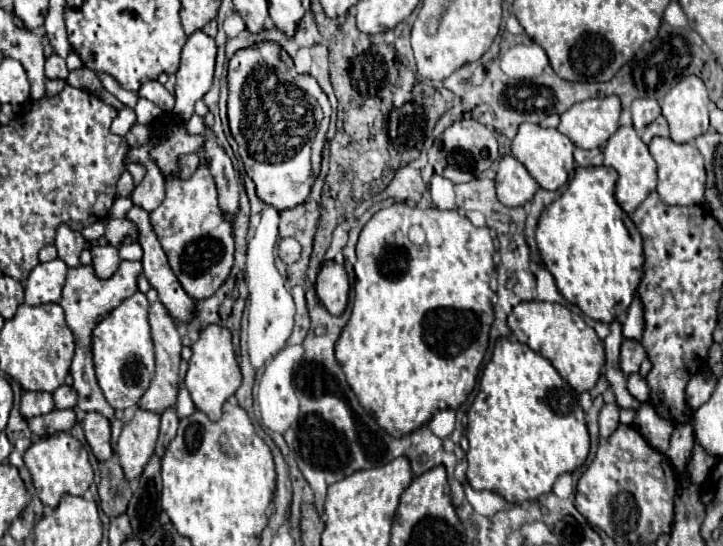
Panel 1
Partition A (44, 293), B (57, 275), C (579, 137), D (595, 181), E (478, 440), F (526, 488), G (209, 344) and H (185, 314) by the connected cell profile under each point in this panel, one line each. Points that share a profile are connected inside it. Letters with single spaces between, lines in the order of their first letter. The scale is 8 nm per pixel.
A B
C
D
E F
G
H

